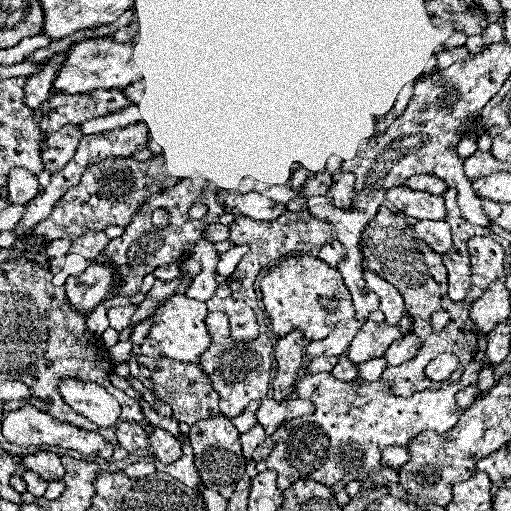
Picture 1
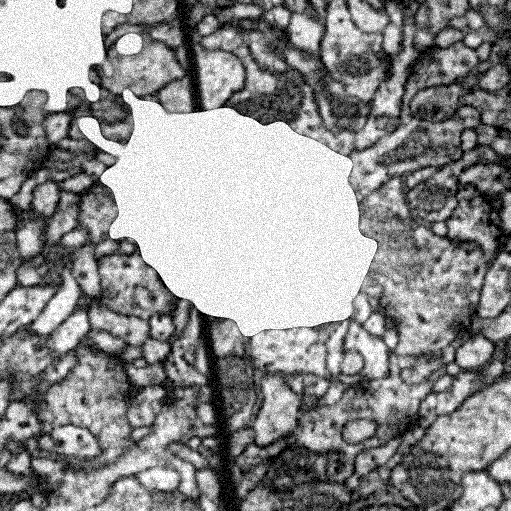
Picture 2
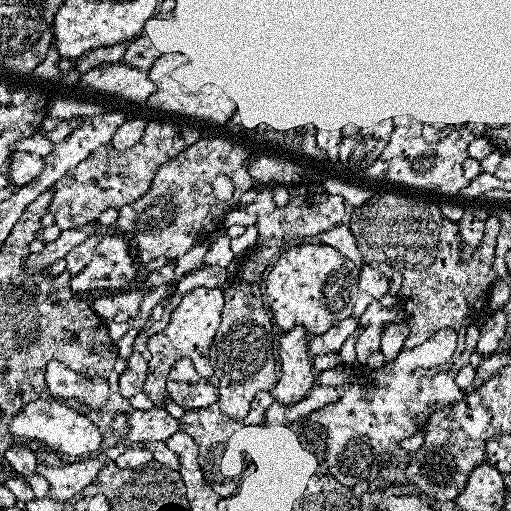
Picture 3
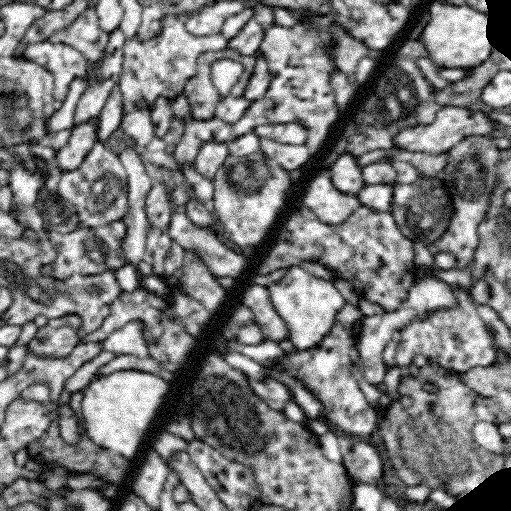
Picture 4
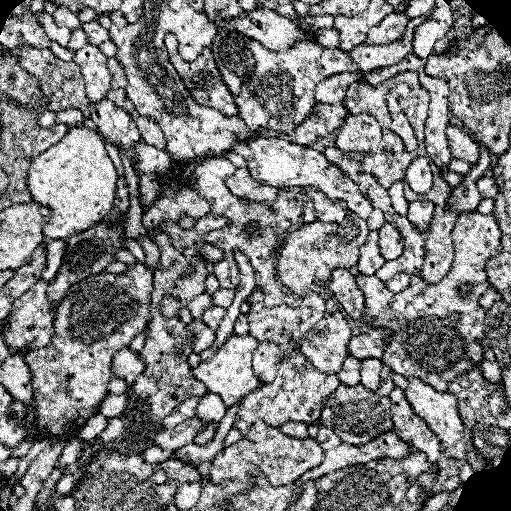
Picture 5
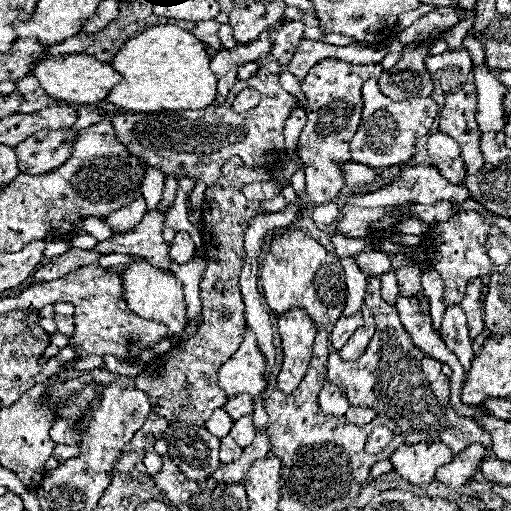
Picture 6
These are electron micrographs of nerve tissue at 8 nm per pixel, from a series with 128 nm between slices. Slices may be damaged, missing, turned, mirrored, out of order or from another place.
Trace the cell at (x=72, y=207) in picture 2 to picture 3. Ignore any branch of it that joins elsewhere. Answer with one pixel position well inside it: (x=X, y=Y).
(x=8, y=331)

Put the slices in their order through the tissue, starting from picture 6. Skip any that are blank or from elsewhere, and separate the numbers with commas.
6, 4, 5, 1, 3, 2

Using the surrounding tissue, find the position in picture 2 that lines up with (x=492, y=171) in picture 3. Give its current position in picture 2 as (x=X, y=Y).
(x=488, y=141)

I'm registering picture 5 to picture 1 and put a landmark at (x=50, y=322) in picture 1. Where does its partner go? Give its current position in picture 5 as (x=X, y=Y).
(x=140, y=471)

